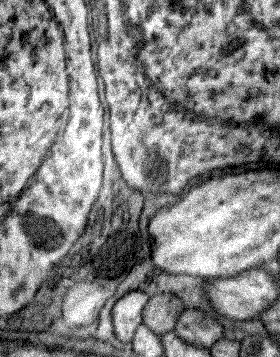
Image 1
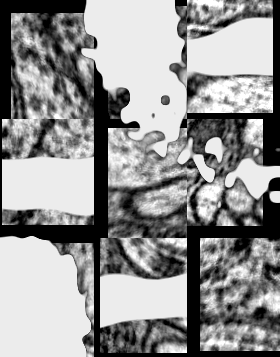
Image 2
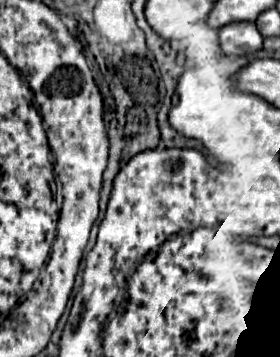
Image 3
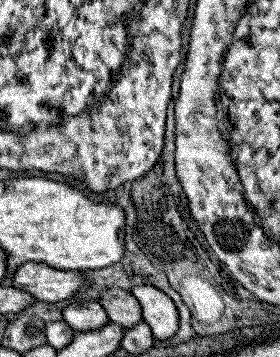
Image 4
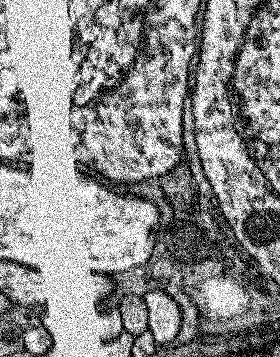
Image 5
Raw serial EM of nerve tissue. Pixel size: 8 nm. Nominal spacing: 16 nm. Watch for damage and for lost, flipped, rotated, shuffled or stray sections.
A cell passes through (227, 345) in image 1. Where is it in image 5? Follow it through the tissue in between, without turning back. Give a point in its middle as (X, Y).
(36, 340)

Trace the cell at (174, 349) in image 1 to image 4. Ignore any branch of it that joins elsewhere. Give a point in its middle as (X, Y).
(87, 348)

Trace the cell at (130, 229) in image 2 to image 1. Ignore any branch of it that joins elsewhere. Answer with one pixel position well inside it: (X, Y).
(198, 329)

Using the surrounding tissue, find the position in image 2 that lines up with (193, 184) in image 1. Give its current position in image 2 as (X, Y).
(200, 80)

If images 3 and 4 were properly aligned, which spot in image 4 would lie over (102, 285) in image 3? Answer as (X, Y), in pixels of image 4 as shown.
(158, 35)

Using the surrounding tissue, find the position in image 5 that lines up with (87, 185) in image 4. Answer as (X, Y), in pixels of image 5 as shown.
(102, 176)

